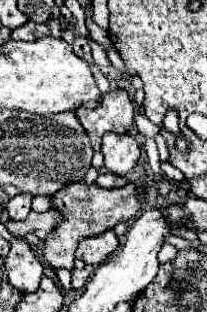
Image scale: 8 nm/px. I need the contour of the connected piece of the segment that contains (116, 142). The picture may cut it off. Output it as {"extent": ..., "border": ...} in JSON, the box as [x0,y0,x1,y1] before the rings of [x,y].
{"extent":[101,133,141,175],"border":[[[105,133],[101,151],[105,155],[105,167],[117,175],[127,175],[135,167],[141,153],[135,137],[117,133]]]}

